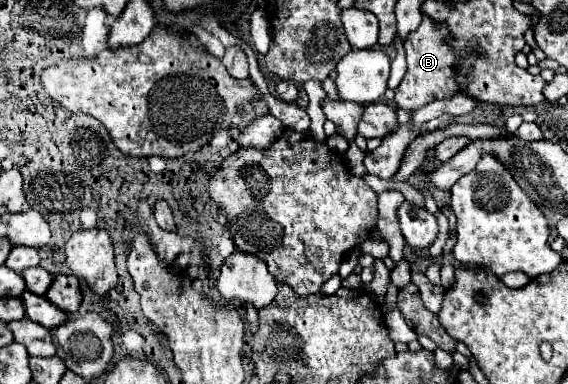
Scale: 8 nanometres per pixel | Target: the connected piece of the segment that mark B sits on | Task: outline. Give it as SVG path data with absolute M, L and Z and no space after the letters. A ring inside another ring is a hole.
M423 17L423 23L415 33L411 33L405 41L405 53L407 53L407 73L401 81L401 85L395 91L395 103L397 107L413 113L415 109L435 101L435 99L447 99L457 95L461 89L455 85L453 79L453 67L459 61L457 55L445 45L445 37L449 35L447 27L437 29L431 19Z

